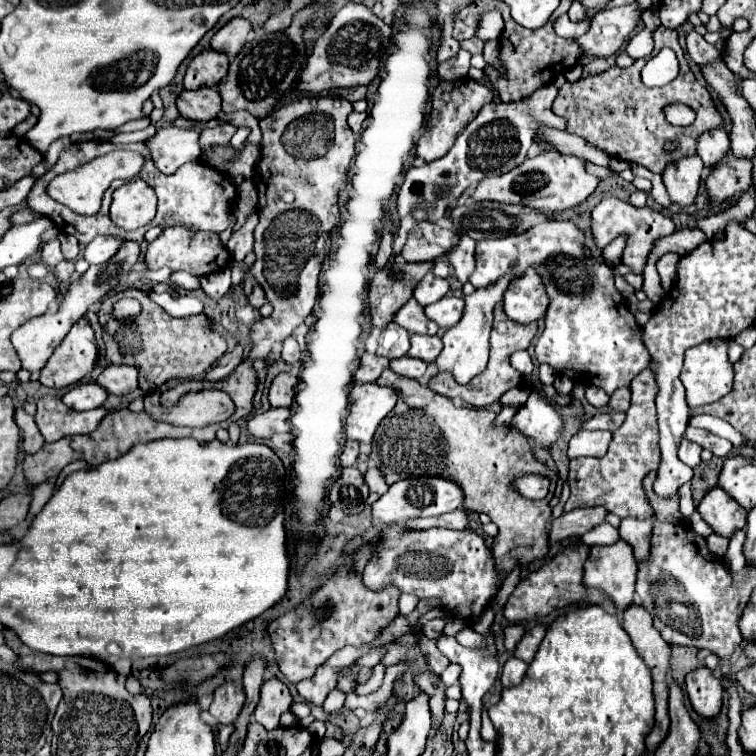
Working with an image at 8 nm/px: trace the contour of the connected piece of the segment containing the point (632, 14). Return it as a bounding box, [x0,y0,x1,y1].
[567,1,641,59]

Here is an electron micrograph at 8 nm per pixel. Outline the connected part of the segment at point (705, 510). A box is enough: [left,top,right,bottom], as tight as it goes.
[697,487,747,539]

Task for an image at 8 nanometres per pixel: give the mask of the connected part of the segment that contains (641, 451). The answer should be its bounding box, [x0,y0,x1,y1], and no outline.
[565,367,659,519]

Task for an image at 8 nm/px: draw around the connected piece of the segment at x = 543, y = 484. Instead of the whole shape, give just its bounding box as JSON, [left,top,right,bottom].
[513,475,549,499]

